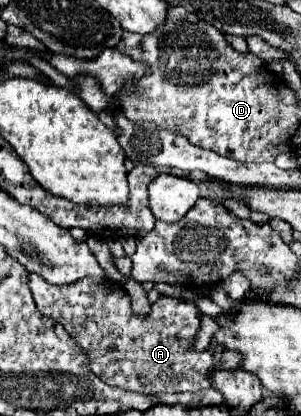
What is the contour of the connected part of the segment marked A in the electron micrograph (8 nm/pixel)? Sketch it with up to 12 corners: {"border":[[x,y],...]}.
{"border":[[29,274],[41,314],[129,392],[211,388],[223,346],[195,352],[195,300],[149,316],[107,278],[51,286]]}

